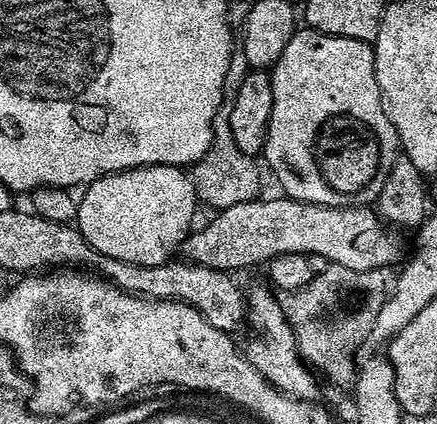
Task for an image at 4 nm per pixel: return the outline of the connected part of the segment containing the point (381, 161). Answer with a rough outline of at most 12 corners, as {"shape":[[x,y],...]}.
{"shape":[[302,27],[263,160],[290,200],[369,206],[399,155],[373,45]]}

